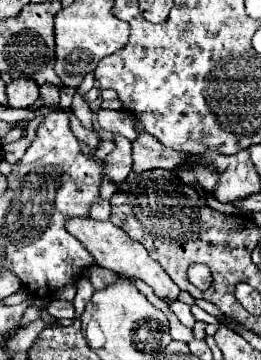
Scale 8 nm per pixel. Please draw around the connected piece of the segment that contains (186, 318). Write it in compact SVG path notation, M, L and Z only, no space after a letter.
M166 300L166 303L184 326L193 328L196 320L191 313L190 306L180 302L179 300Z

